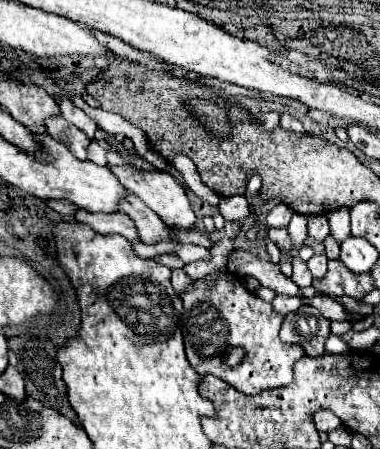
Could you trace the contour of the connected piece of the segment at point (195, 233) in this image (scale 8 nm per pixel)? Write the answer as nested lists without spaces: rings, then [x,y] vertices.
[[[192,228],[190,232],[172,232],[176,238],[182,240],[182,244],[200,244],[204,248],[210,248],[212,242],[208,240],[208,236],[196,228]]]

